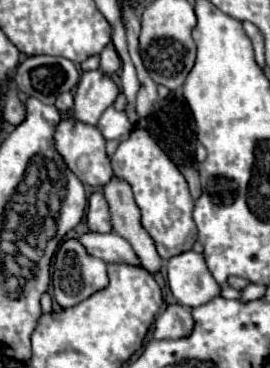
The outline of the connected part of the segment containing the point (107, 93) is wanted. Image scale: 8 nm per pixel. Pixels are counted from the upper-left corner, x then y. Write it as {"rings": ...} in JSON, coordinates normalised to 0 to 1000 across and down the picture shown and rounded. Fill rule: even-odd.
{"rings":[[[370,190],[311,196],[274,250],[274,315],[319,337],[356,337],[378,304],[437,261],[430,223]]]}

